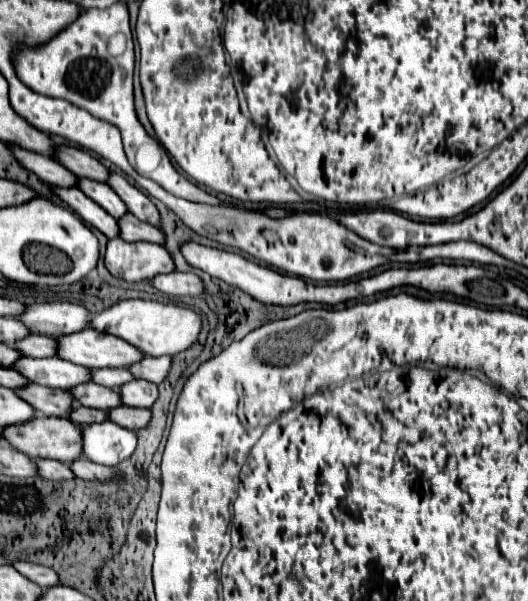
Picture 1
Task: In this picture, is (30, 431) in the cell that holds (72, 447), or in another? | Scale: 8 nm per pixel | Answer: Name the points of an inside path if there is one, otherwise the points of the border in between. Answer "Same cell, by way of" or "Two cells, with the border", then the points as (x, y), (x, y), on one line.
Same cell, by way of (48, 445)

